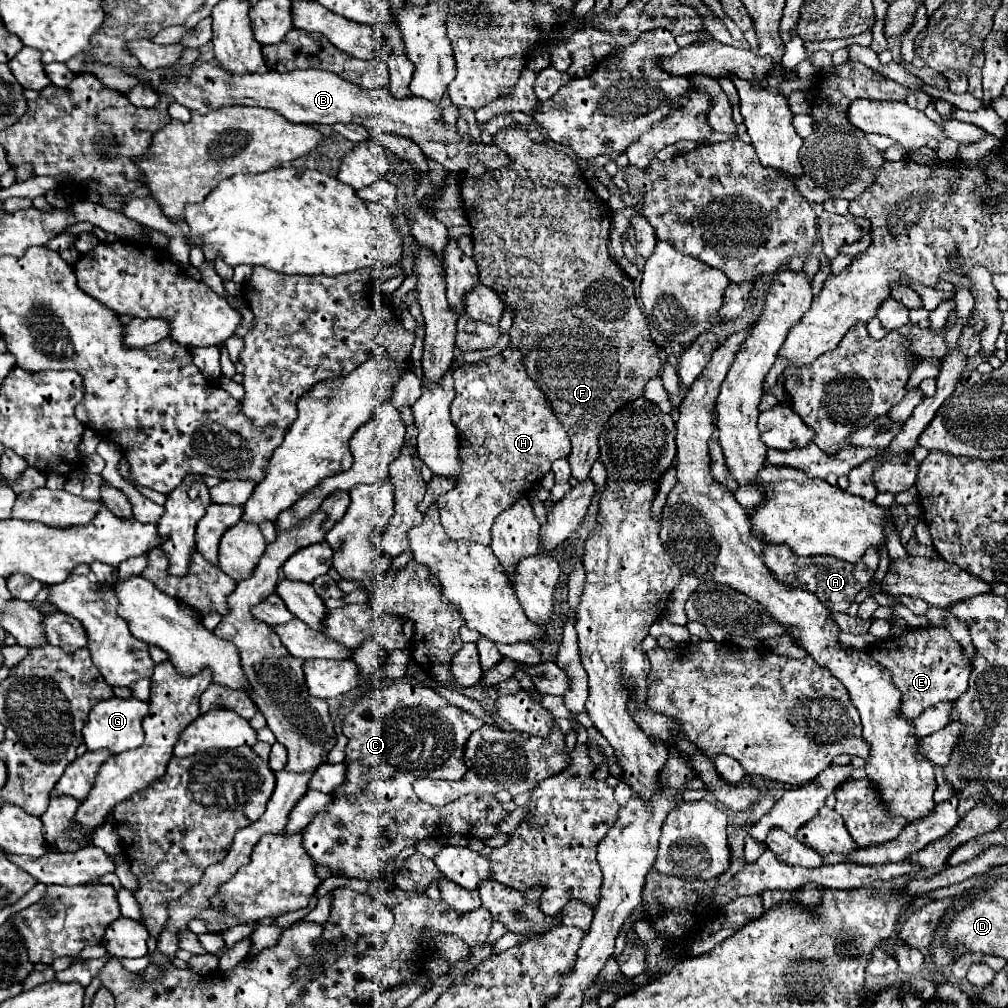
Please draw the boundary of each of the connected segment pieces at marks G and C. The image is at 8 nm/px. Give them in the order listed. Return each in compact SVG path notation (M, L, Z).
M111 698L111 700L103 700L99 702L85 726L83 726L83 740L85 740L85 746L89 752L93 750L111 750L113 754L121 754L125 750L133 750L137 746L143 744L143 728L141 728L141 720L143 716L147 714L149 710L149 704L137 700L137 698L129 698L129 700L121 700L121 698Z
M405 679L389 684L387 688L383 688L379 694L373 694L371 698L359 700L353 706L351 714L347 714L343 722L343 734L349 738L349 744L345 748L347 780L333 792L333 802L329 810L319 812L313 818L313 822L307 828L303 828L303 846L309 852L309 856L317 864L329 868L331 874L335 876L341 874L347 880L383 878L385 876L383 866L391 858L395 858L403 848L415 846L419 840L425 840L425 838L439 838L439 836L455 834L455 832L465 836L491 838L497 834L499 820L507 816L507 812L497 802L495 796L463 796L443 808L433 808L419 802L419 798L413 791L413 782L423 776L449 782L462 782L466 779L469 768L463 756L465 742L485 722L465 710L459 710L443 702L443 698L431 688L417 686L417 684L411 684L411 681L403 682L403 680Z

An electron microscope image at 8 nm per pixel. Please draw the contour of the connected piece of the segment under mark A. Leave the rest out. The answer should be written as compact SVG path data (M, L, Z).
M765 546L763 560L765 560L767 568L775 574L775 578L779 578L781 582L813 592L831 612L847 612L847 608L855 600L855 594L859 590L863 590L869 584L869 580L873 578L879 556L877 556L877 552L869 550L857 564L851 564L851 562L843 562L839 558L827 558L827 556L799 558L797 554L791 554L791 550L787 550L787 546Z

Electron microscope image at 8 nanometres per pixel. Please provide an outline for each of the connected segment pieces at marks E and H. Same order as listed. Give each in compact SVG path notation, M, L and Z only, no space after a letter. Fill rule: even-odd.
M915 628L905 636L883 642L879 648L869 650L871 656L881 662L893 676L895 686L903 694L901 712L915 720L923 710L935 706L941 700L955 700L967 690L971 674L971 662L963 656L963 648L955 642L947 628ZM907 648L907 650L905 650Z
M507 346L499 354L481 362L457 366L453 380L455 400L451 404L451 420L459 434L459 456L463 458L463 466L455 488L437 498L437 508L441 514L441 524L451 540L489 544L495 518L507 510L511 502L527 496L535 488L535 482L539 482L551 470L555 460L569 456L569 434L559 422L557 414L553 414L551 402L543 398L541 390L527 376L523 356L513 346Z

